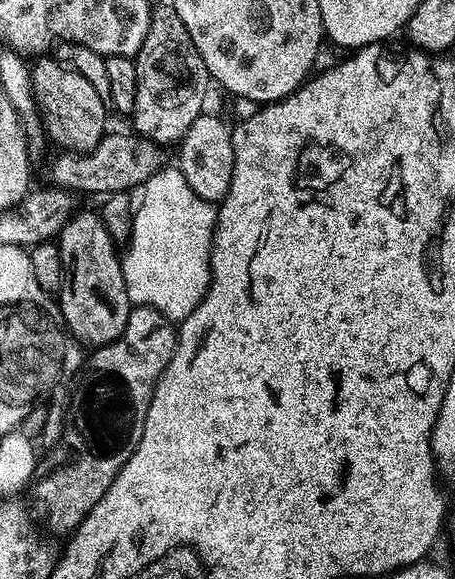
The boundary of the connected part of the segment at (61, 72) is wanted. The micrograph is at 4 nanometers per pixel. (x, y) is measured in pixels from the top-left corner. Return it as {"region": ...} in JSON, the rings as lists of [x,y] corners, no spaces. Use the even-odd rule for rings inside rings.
{"region":[[[37,58],[32,61],[29,81],[33,87],[33,93],[35,94],[37,113],[41,116],[41,125],[45,127],[45,135],[52,143],[54,140],[54,142],[58,144],[56,146],[58,149],[71,152],[90,152],[94,146],[106,136],[106,97],[101,96],[99,90],[95,90],[95,86],[91,86],[91,82],[87,82],[87,78],[83,78],[83,74],[63,67],[63,65],[54,58]]]}

